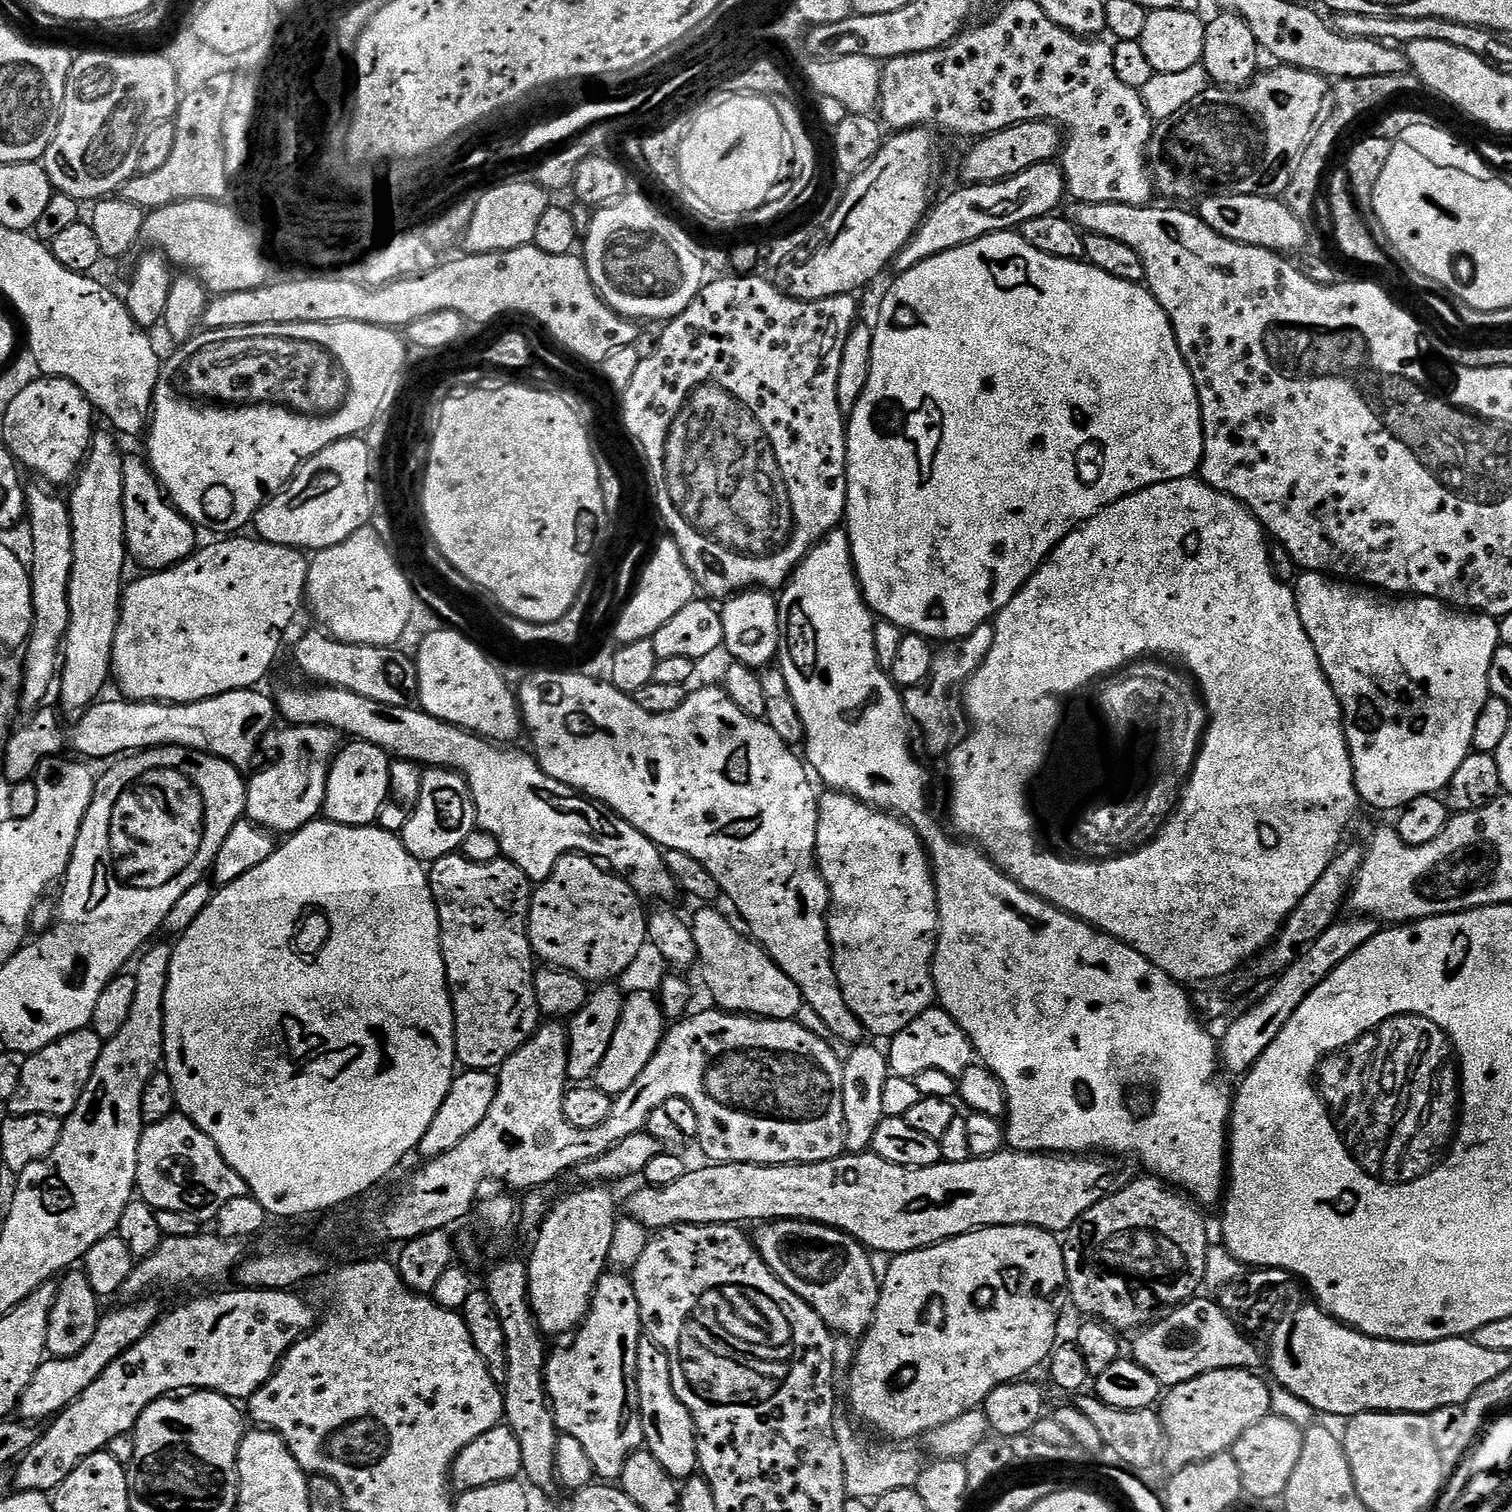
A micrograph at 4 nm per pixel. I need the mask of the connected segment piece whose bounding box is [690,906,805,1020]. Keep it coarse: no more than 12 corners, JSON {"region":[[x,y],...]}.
{"region":[[716,906],[691,917],[702,983],[726,1012],[791,1020],[805,1002]]}

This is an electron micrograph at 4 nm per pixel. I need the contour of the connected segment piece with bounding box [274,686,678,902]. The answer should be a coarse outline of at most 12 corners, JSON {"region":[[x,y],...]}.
{"region":[[284,688],[289,725],[466,777],[479,831],[543,882],[570,852],[641,901],[677,895],[659,844],[515,752],[345,688]]}

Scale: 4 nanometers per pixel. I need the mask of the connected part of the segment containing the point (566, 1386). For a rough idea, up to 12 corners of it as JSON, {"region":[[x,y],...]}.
{"region":[[627,1275],[601,1276],[544,1365],[557,1429],[616,1482],[645,1447],[642,1329]]}

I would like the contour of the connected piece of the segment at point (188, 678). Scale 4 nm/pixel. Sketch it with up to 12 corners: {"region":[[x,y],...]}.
{"region":[[220,538],[123,589],[130,700],[256,688],[299,548]]}

